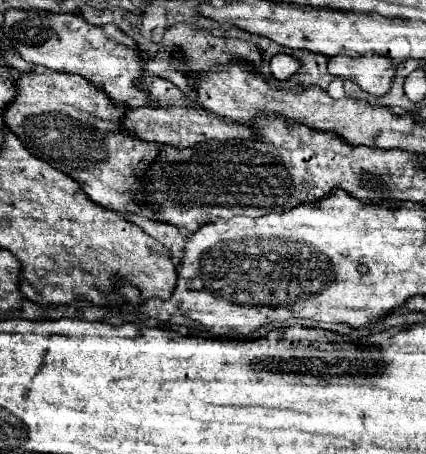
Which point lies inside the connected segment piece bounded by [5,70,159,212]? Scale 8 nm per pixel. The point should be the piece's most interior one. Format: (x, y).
(66, 120)

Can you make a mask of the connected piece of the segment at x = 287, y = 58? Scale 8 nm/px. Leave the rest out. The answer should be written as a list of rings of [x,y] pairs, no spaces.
[[[275,54],[271,58],[271,74],[273,74],[273,78],[277,78],[281,82],[295,76],[299,72],[299,68],[301,68],[301,62],[291,54]]]

